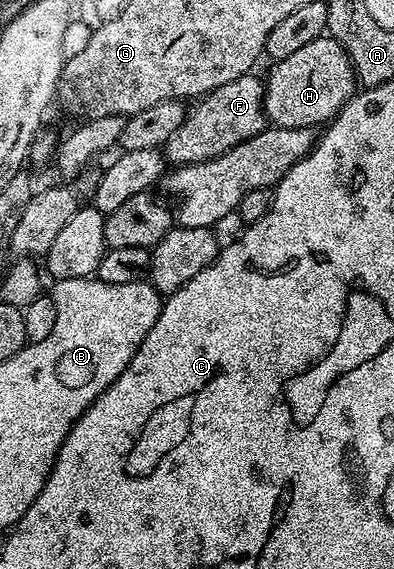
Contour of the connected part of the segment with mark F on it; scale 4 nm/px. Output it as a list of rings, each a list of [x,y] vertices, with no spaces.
[[[256,73],[226,81],[226,85],[208,92],[196,105],[193,111],[191,108],[185,114],[182,125],[174,129],[167,141],[166,159],[169,164],[201,163],[213,159],[234,149],[234,145],[242,145],[242,141],[250,141],[250,137],[262,133],[266,126],[264,83]]]

